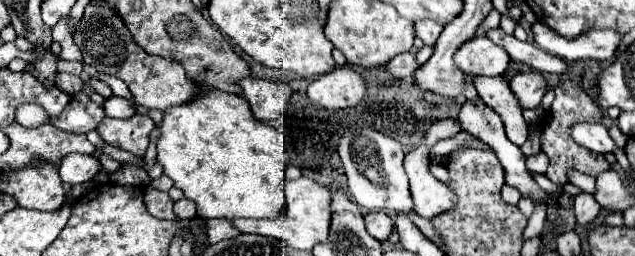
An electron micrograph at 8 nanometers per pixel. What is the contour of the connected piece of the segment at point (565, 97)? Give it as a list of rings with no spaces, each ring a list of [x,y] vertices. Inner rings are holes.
[[[563,82],[559,84],[559,92],[555,96],[555,102],[551,104],[551,110],[549,110],[549,116],[545,120],[545,124],[541,126],[539,130],[539,144],[541,144],[541,150],[547,154],[549,158],[549,168],[545,172],[545,176],[563,186],[569,182],[569,170],[577,170],[581,174],[591,174],[591,176],[597,176],[601,172],[605,172],[611,169],[611,164],[605,160],[604,156],[587,150],[579,144],[575,144],[571,140],[571,128],[575,124],[581,124],[581,122],[589,122],[589,124],[597,124],[601,122],[601,108],[573,82]],[[579,166],[579,168],[577,168]]]

